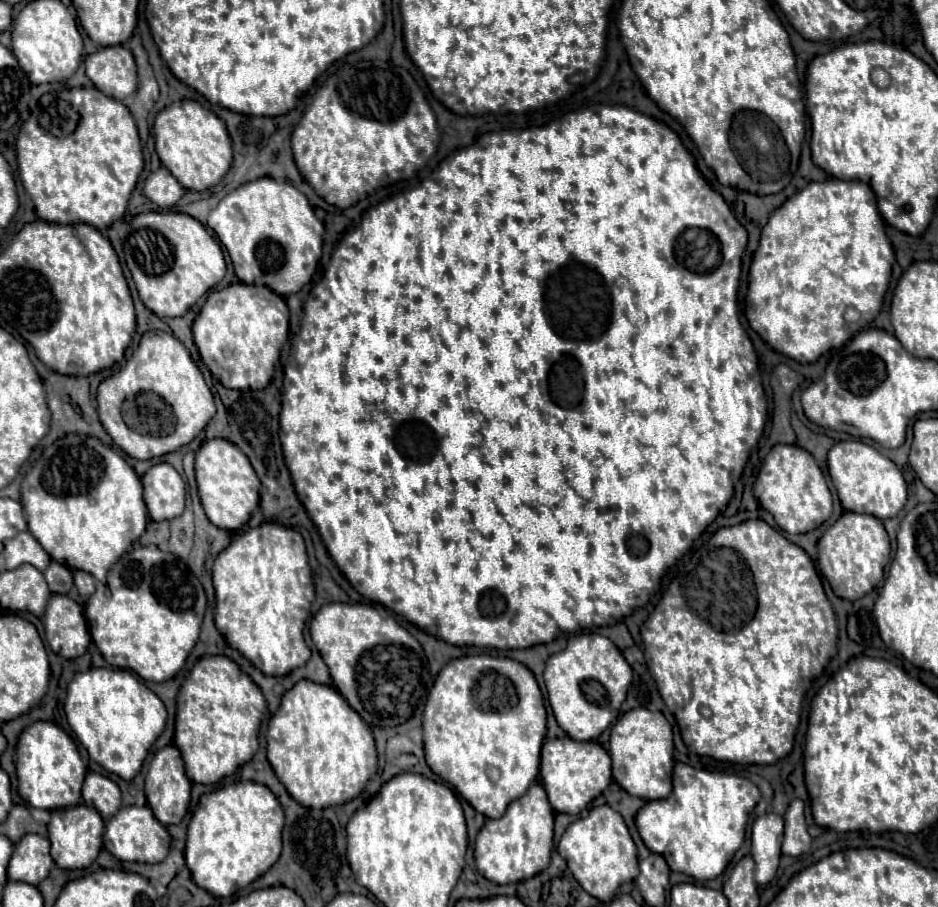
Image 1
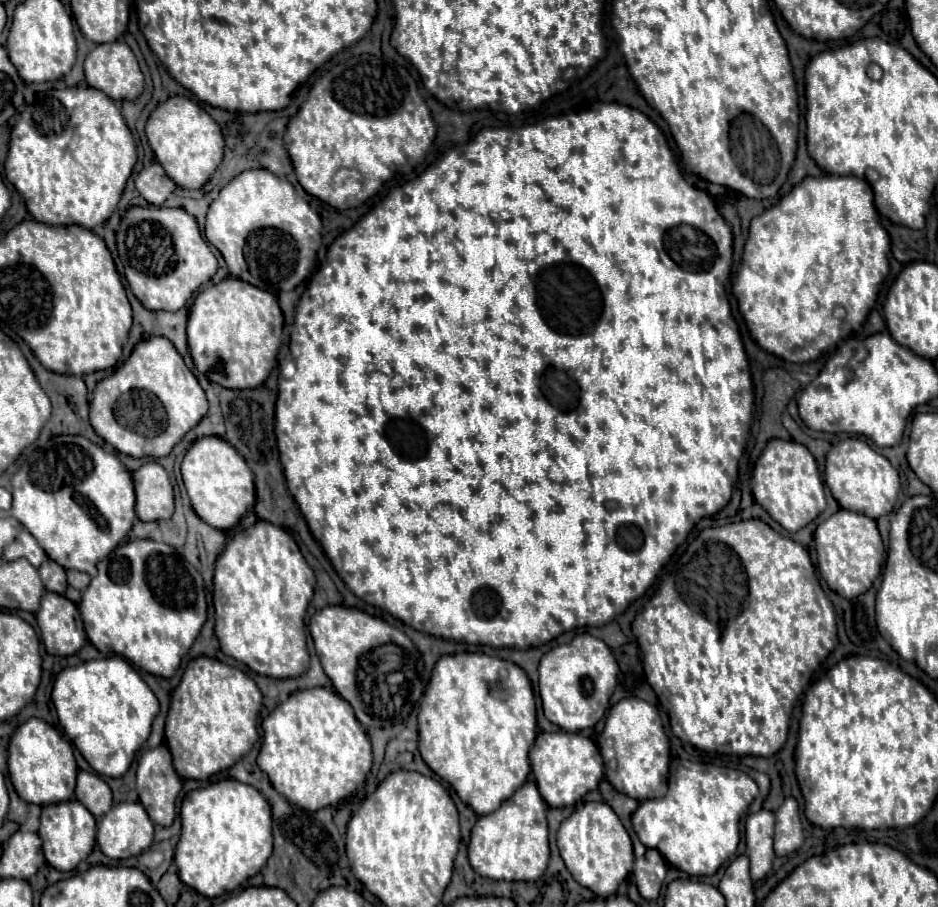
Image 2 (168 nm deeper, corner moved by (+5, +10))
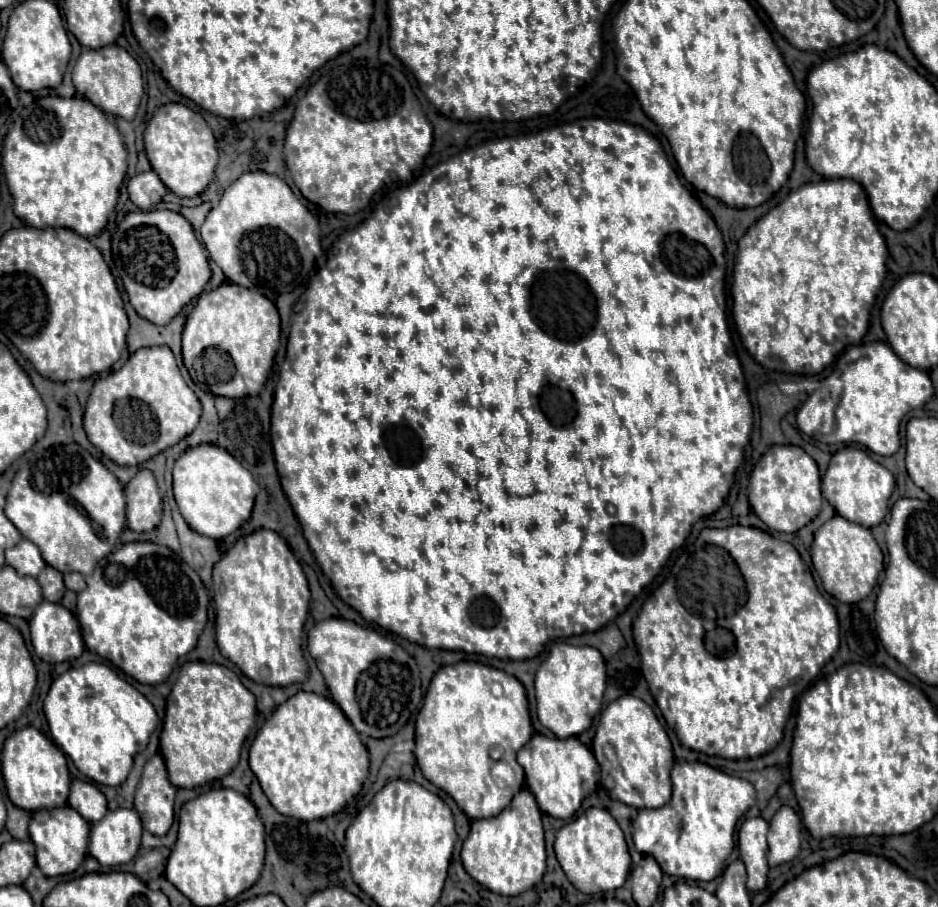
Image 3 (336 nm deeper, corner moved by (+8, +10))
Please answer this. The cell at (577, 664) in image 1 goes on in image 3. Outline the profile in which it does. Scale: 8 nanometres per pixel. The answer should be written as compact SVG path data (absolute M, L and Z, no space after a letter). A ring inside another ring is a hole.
M554 643L548 659L536 673L536 713L540 723L550 729L558 739L578 737L590 729L594 715L602 707L606 689L606 665L598 649L574 647L568 643Z

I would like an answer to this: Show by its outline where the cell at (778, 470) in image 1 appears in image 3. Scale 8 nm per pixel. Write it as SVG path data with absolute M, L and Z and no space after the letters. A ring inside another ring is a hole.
M772 445L750 475L748 497L750 507L768 525L768 529L796 533L820 513L822 495L818 465L802 447Z

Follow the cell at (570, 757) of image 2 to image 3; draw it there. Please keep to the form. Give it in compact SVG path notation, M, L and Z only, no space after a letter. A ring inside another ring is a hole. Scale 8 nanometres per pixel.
M536 733L518 751L518 763L526 773L528 789L534 791L534 797L538 799L538 807L542 807L546 815L558 819L570 819L580 809L582 799L596 789L598 763L592 751L586 745L582 745L576 737L556 739Z

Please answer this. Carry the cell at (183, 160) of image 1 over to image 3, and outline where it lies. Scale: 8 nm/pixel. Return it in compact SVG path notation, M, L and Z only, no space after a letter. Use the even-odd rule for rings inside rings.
M182 103L162 105L144 129L146 157L162 183L178 197L196 197L214 179L214 167L218 163L216 139L202 119Z

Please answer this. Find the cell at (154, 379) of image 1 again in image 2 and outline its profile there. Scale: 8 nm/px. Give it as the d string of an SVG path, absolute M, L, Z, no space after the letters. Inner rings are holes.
M149 337L135 345L129 359L103 381L97 383L91 399L91 425L99 437L111 443L119 453L131 457L165 457L171 453L175 443L193 429L201 417L207 413L207 397L201 389L197 377L189 371L183 357L177 353L175 345L167 337Z

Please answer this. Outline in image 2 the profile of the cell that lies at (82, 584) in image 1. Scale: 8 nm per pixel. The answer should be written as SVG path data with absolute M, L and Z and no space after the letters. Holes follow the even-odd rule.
M67 569L67 579L69 579L69 585L83 591L87 585L89 585L89 575L83 573L83 571L77 571L77 569Z

